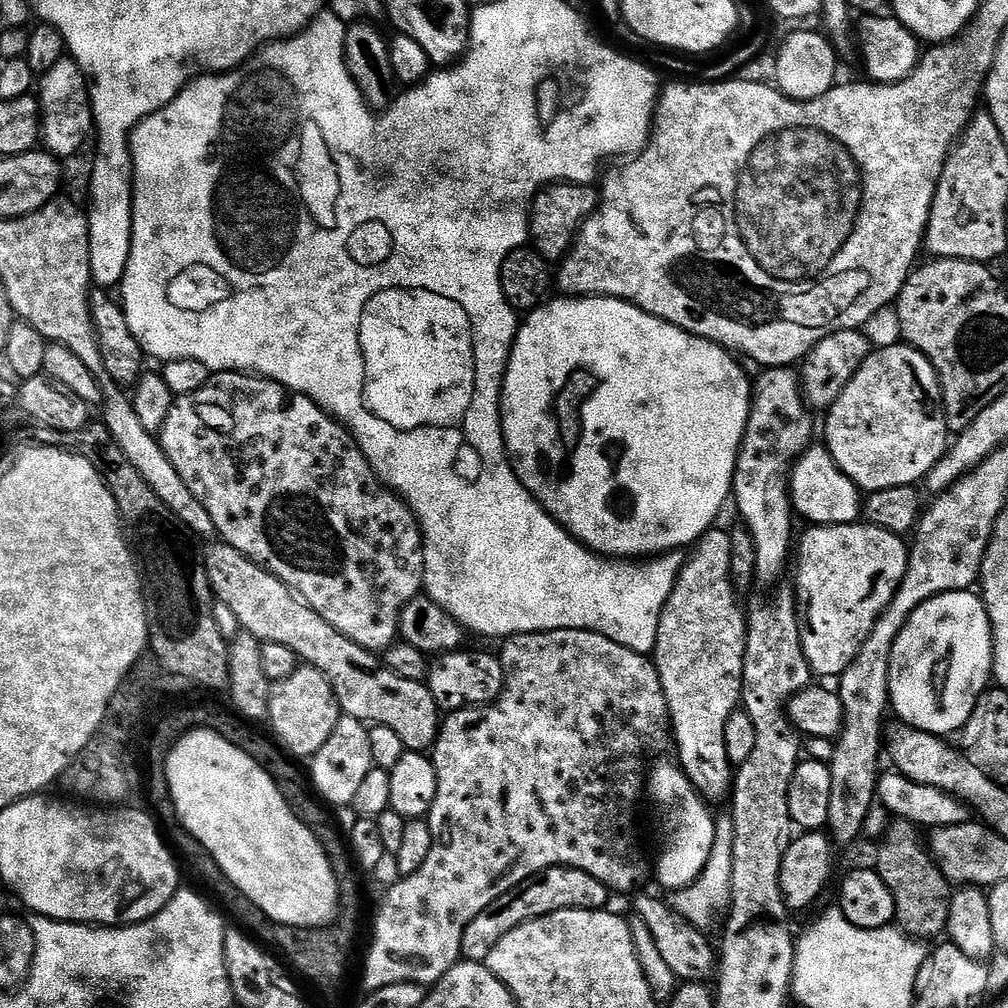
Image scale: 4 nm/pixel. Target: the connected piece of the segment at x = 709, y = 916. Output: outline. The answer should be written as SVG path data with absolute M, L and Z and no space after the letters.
M732 798L728 802L724 824L722 822L716 831L708 863L703 866L701 873L702 880L698 881L694 888L686 886L675 889L678 891L671 891L668 901L671 908L696 929L715 937L714 952L719 966L724 963L724 940L728 940L728 924L732 924L732 916L736 916L736 801Z

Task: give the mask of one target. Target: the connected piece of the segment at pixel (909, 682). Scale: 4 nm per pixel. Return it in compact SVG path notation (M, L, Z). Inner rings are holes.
M961 590L937 592L921 599L907 613L908 621L893 635L886 657L886 681L891 711L901 716L905 725L920 728L923 732L945 734L957 727L956 715L972 688L976 667L980 664L980 635L986 632L986 617L975 595Z

